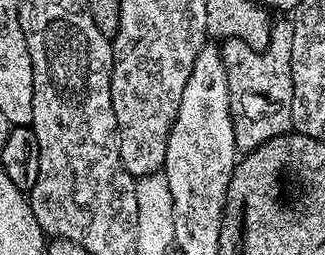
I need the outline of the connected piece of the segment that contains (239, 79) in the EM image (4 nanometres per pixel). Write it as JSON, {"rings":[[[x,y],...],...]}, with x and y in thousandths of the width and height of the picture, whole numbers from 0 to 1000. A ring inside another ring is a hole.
{"rings":[[[902,82],[834,90],[834,153],[809,196],[785,196],[754,157],[695,153],[680,192],[692,282],[705,298],[705,408],[717,455],[717,549],[735,596],[788,588],[803,565],[898,506],[902,282],[895,161]]]}

